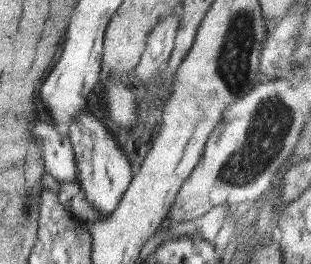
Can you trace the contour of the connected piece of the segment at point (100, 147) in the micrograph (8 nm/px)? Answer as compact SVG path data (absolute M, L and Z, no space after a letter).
M87 107L70 123L70 127L67 129L79 169L78 183L81 185L86 199L90 201L90 207L94 207L99 212L101 219L106 219L116 210L133 178L128 157L124 155L118 141L112 135L112 131L106 126L102 115L94 115L94 111Z

